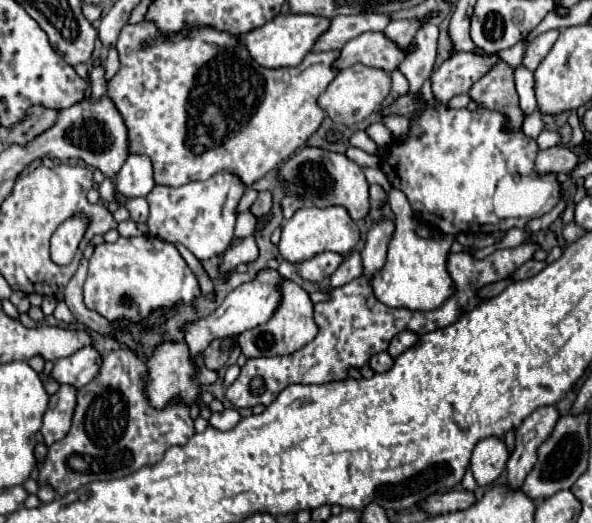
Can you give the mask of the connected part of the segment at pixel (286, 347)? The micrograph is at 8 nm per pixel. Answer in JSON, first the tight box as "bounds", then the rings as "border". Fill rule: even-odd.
{"bounds":[238,279,318,357],"border":[[[282,279],[278,283],[278,291],[280,291],[280,307],[276,307],[272,319],[264,325],[258,325],[258,327],[238,335],[238,345],[246,357],[288,355],[288,353],[294,353],[294,351],[302,349],[304,345],[308,345],[318,333],[318,327],[312,317],[312,301],[310,301],[308,293],[300,285],[296,285],[294,281],[288,281],[288,279]]]}

